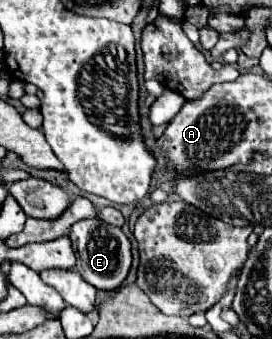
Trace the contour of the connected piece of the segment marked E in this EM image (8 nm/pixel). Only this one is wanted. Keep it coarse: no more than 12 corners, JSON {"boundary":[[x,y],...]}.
{"boundary":[[101,219],[71,227],[75,271],[111,291],[131,267],[131,243]]}

